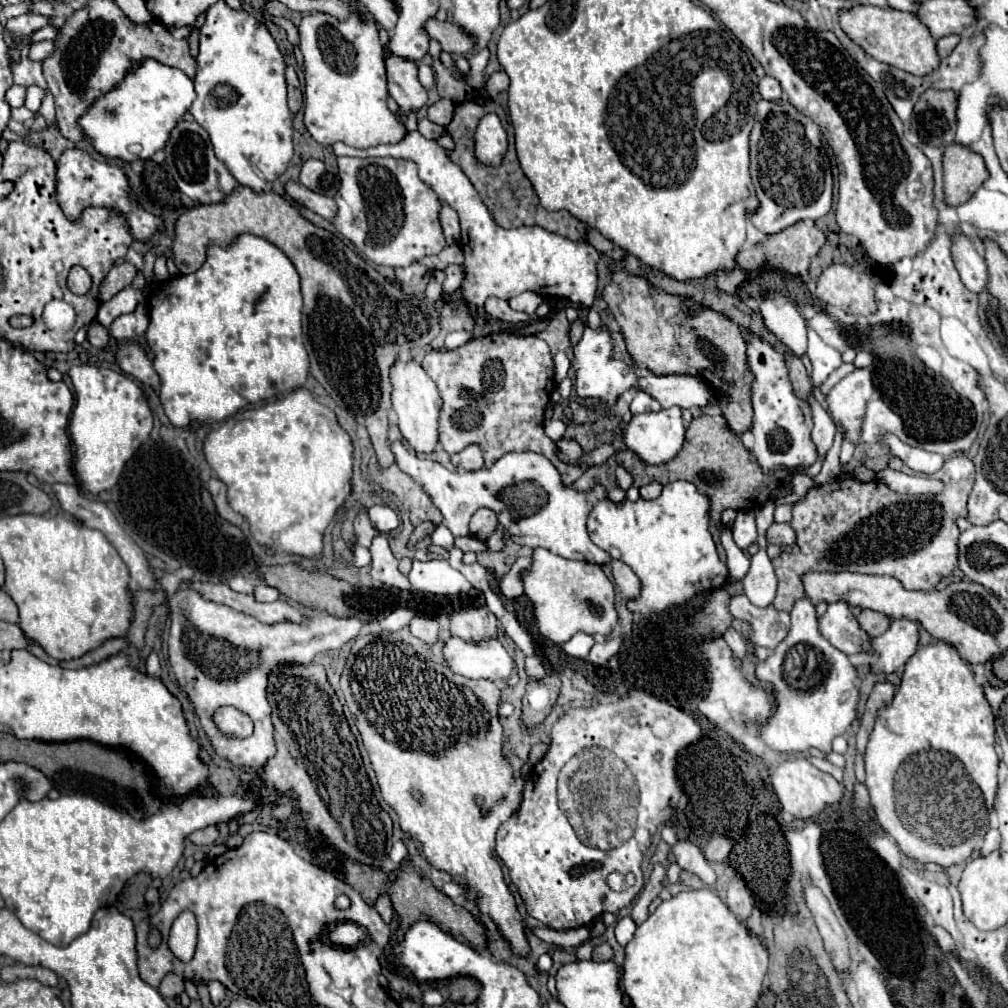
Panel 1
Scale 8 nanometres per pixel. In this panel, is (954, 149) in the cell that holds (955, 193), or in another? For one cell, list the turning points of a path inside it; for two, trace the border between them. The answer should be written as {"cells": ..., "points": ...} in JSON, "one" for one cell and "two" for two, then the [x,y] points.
{"cells":"one","points":[[959,171]]}

